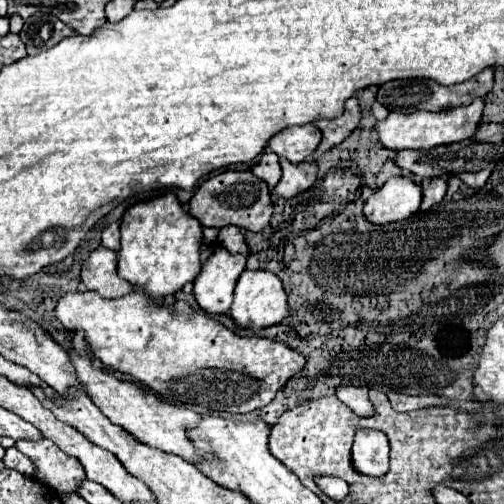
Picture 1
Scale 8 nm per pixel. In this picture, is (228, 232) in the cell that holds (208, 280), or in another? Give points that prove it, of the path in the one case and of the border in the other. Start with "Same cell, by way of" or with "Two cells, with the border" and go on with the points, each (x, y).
Two cells, with the border (218, 243), (221, 244), (223, 247), (226, 247), (231, 253), (242, 253), (243, 255), (248, 256)

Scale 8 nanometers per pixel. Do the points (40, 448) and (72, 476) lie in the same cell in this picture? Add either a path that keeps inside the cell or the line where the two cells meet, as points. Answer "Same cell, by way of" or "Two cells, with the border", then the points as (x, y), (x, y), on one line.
Same cell, by way of (50, 469)

